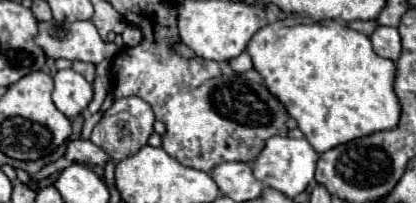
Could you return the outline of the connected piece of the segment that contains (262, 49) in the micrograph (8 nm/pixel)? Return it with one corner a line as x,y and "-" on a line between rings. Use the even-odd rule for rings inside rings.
275,20
255,32
247,44
247,52
267,90
285,106
287,114
295,118
297,128
319,154
345,144
347,140
395,128
399,122
399,102
395,100
395,92
391,88
395,80
395,64
387,58
379,58
373,52
369,36
347,28
347,24
329,20
289,26
283,20

